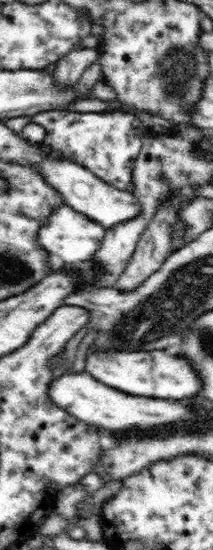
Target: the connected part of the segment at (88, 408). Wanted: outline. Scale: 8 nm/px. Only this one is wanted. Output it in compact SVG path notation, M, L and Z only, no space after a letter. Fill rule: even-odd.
M86 371L63 374L53 379L47 390L49 400L66 410L70 416L113 434L122 434L122 431L150 431L160 425L174 423L196 423L196 415L186 405L168 403L152 397L130 396L119 389L104 385Z

